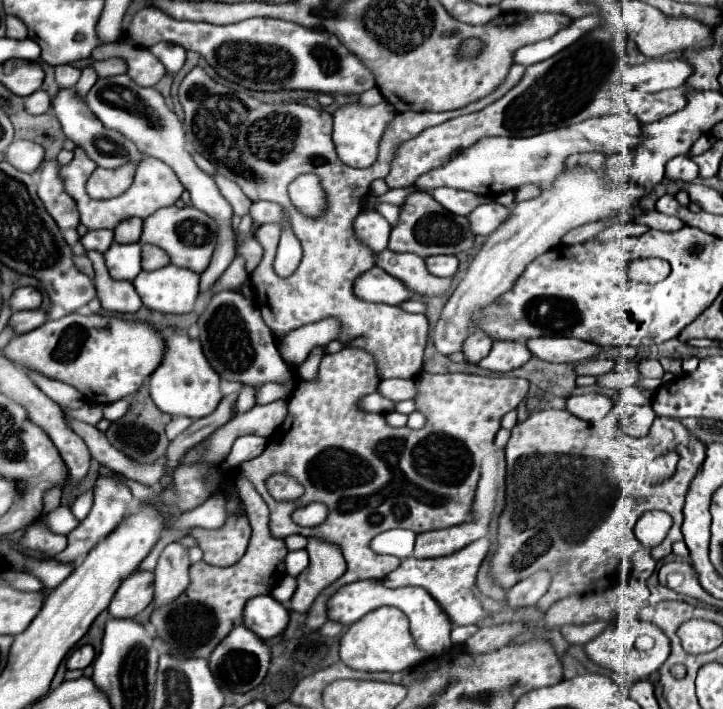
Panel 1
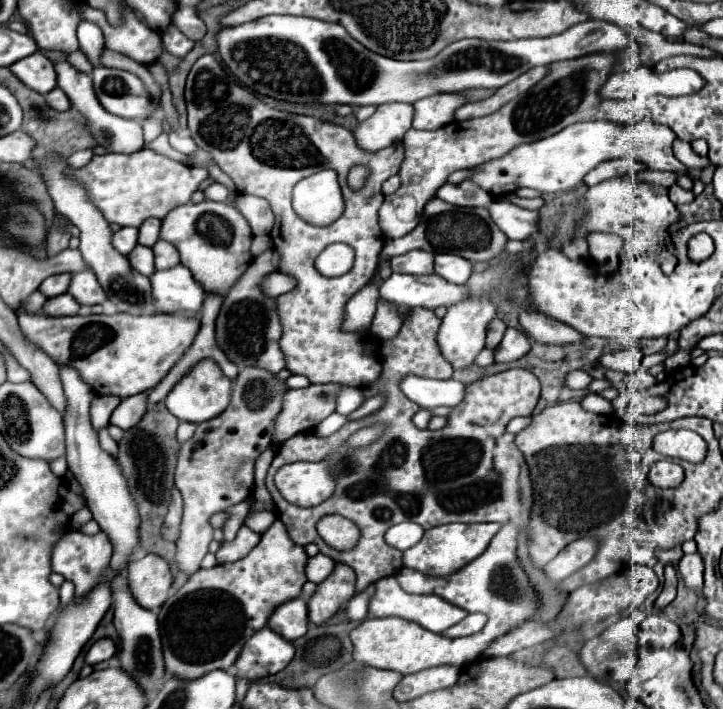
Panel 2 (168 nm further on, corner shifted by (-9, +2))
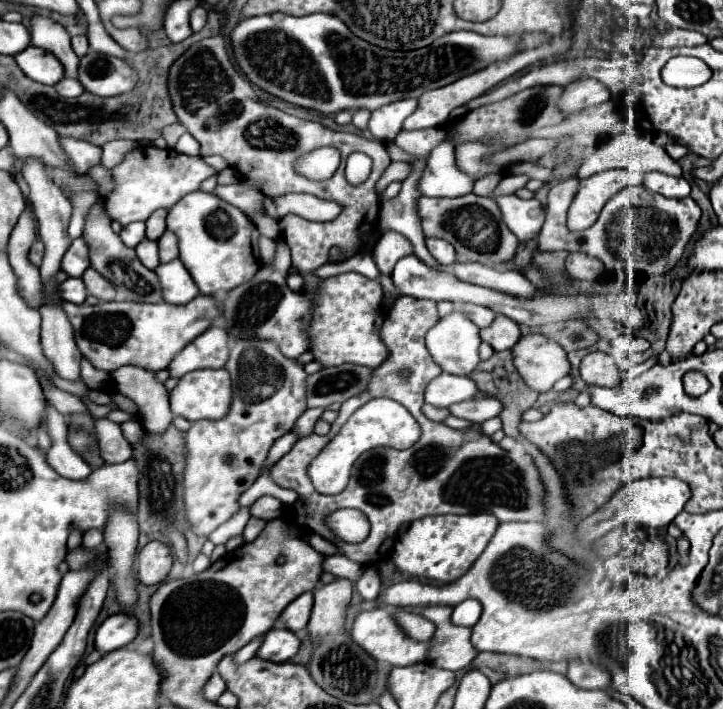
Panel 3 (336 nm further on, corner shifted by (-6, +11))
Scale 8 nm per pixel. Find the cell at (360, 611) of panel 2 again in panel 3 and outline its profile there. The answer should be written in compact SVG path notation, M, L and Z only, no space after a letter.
M365 569L363 577L357 581L357 591L359 591L361 597L367 599L367 601L377 599L377 595L381 593L381 581L379 581L377 569Z

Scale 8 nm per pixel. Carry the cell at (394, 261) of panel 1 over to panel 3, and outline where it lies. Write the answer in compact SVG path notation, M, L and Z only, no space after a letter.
M385 231L377 239L377 243L375 243L373 251L371 251L371 257L373 257L377 269L383 275L391 275L397 259L401 259L401 257L405 257L409 253L413 253L413 247L407 241L407 237L395 233L395 231Z

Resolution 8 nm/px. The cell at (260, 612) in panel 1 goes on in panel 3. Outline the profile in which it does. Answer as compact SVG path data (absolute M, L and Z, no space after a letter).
M303 593L291 605L287 605L287 609L281 613L279 619L283 621L283 625L289 631L297 633L307 627L309 617L311 617L311 609L313 609L313 593Z

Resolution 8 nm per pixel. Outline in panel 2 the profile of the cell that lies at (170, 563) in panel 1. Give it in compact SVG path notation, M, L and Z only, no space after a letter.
M242 368L232 386L228 408L220 416L200 422L190 442L182 444L176 466L176 486L182 492L184 518L174 554L174 562L182 574L192 576L208 552L214 530L208 518L242 502L254 490L254 460L270 446L274 416L280 412L286 390L284 382L274 380L274 374L260 368Z

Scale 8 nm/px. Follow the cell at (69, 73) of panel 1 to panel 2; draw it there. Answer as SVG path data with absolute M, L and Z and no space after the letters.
M72 52L72 54L68 56L68 62L70 62L76 70L80 70L80 72L84 72L84 74L90 74L92 68L94 68L82 52Z

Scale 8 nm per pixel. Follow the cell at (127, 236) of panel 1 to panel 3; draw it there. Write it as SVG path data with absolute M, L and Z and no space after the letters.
M157 209L149 219L147 219L147 239L151 239L151 241L157 241L163 233L165 233L165 229L167 229L167 225L165 225L165 219L167 219L167 209Z

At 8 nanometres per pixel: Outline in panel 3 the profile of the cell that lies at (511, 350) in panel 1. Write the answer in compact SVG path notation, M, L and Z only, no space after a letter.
M497 315L487 329L481 329L479 335L481 335L481 341L489 343L495 351L505 351L519 341L521 331L519 331L519 325L509 317Z

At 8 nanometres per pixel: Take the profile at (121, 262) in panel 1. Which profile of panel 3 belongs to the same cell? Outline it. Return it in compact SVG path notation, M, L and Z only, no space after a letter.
M151 239L141 241L135 247L135 251L137 251L139 261L143 261L143 265L147 265L147 269L155 269L159 265L159 249L157 249L155 241L151 241Z

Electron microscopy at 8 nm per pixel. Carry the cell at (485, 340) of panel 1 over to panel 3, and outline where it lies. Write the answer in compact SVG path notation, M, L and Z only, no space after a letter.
M463 303L463 305L459 305L459 309L461 309L461 313L465 313L465 315L467 315L479 329L491 325L491 321L495 319L495 313L493 313L491 309L487 309L487 307L479 307L479 305L471 305L471 303Z

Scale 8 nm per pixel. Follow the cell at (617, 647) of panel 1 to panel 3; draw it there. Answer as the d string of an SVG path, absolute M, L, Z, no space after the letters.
M571 661L567 679L579 689L609 689L609 673L589 661Z

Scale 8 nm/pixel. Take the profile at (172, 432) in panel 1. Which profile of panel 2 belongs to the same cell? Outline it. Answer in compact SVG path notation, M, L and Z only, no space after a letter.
M180 422L178 430L176 430L176 438L178 438L178 442L182 444L182 442L190 440L190 438L194 436L194 430L196 430L196 426L198 426L198 424L192 424L192 422Z

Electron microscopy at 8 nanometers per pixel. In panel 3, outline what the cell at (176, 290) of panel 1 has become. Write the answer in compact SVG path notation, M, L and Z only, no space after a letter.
M175 259L171 263L161 263L155 269L155 273L163 285L163 299L167 303L183 305L199 295L195 281L191 279L189 271L185 269L185 265L179 259Z

